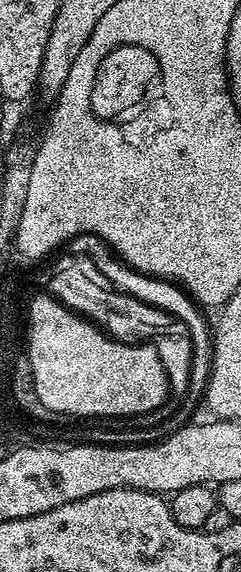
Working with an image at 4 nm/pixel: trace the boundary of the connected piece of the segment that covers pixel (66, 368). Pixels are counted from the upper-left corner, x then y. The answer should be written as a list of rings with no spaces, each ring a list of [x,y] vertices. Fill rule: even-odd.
[[[48,293],[34,303],[32,339],[34,391],[47,409],[64,417],[141,417],[137,415],[145,415],[163,406],[165,399],[170,398],[169,378],[155,348],[147,343],[120,343]]]

